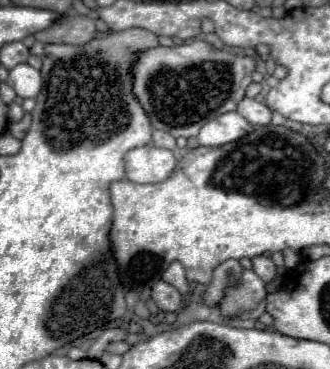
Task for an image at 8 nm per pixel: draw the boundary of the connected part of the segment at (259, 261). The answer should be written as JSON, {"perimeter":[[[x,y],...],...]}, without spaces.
{"perimeter":[[[259,255],[259,257],[253,257],[251,263],[253,263],[253,271],[255,271],[255,273],[265,281],[265,283],[273,281],[277,269],[275,269],[275,263],[273,263],[269,257]]]}

